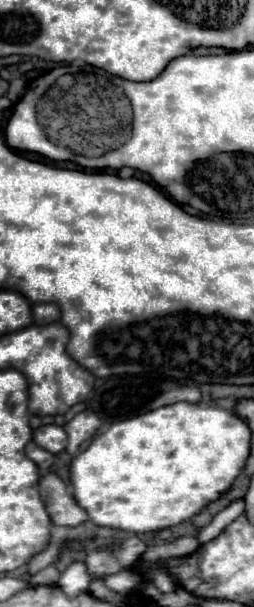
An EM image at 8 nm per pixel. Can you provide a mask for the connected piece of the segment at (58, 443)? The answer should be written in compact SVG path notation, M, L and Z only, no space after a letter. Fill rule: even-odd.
M48 424L48 426L40 426L38 430L34 430L32 440L40 446L46 448L52 454L58 454L66 448L66 432L56 426L56 424Z

